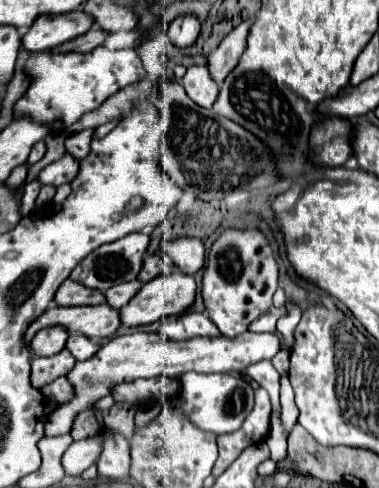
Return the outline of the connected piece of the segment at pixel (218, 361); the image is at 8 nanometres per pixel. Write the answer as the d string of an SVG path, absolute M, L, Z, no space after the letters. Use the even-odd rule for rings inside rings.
M130 333L118 335L104 343L98 353L86 361L78 361L66 375L72 381L74 397L68 405L58 405L46 421L46 435L70 433L78 413L94 407L94 403L112 393L120 383L130 383L142 377L180 377L188 371L196 373L244 373L244 369L262 359L272 359L280 351L278 337L274 333L242 333L240 337L196 337L192 341L168 341L164 333Z

